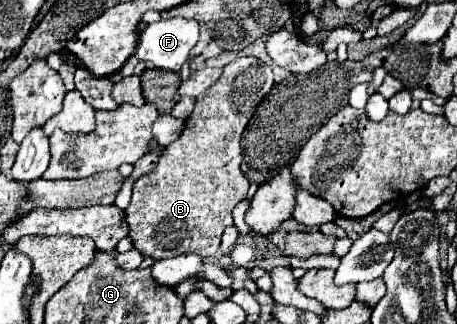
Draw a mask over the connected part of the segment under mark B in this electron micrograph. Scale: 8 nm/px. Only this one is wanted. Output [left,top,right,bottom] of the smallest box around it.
[126,56,272,258]

